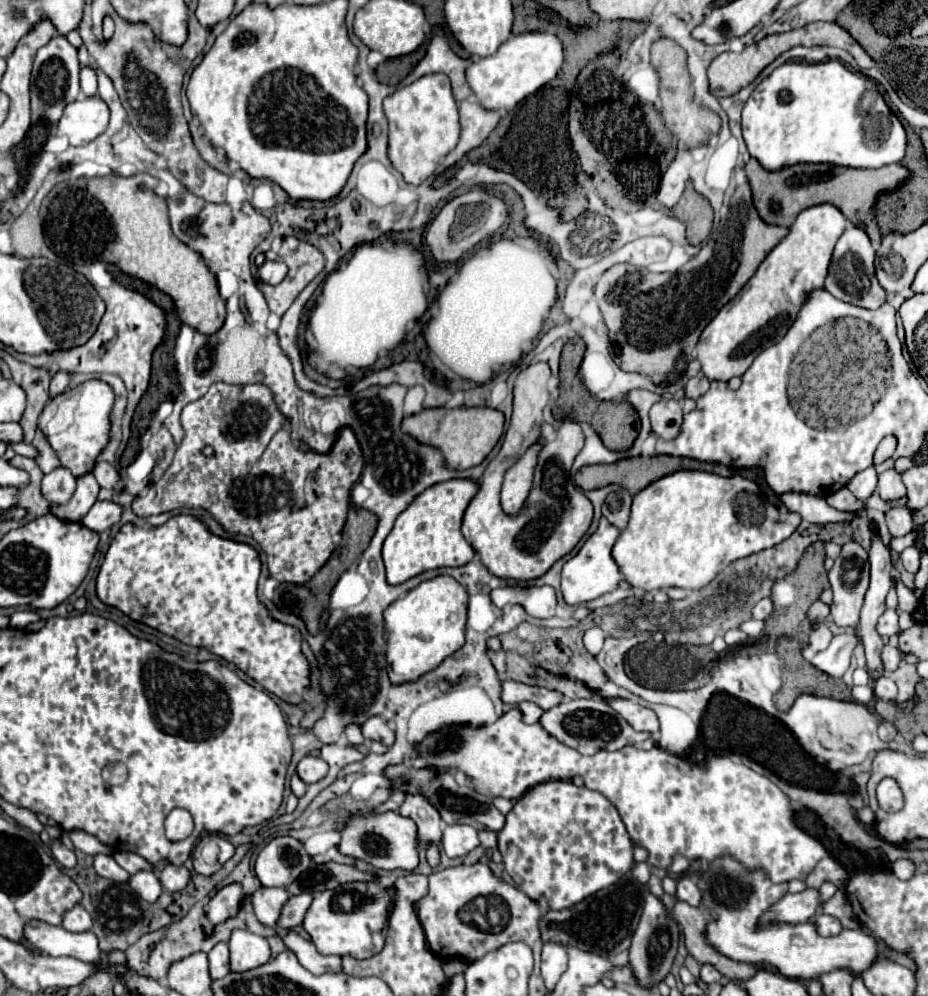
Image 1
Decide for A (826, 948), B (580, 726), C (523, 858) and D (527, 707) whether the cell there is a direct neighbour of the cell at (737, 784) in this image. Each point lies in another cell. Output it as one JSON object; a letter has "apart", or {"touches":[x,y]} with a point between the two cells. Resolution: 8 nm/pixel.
{"A":{"touches":[747,868]},"B":{"touches":[575,748]},"C":{"touches":[615,808]},"D":{"touches":[523,719]}}

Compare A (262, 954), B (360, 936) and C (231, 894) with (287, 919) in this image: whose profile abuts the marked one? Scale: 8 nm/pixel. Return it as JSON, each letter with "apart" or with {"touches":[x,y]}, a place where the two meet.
{"A":"apart","B":{"touches":[307,911]},"C":"apart"}

